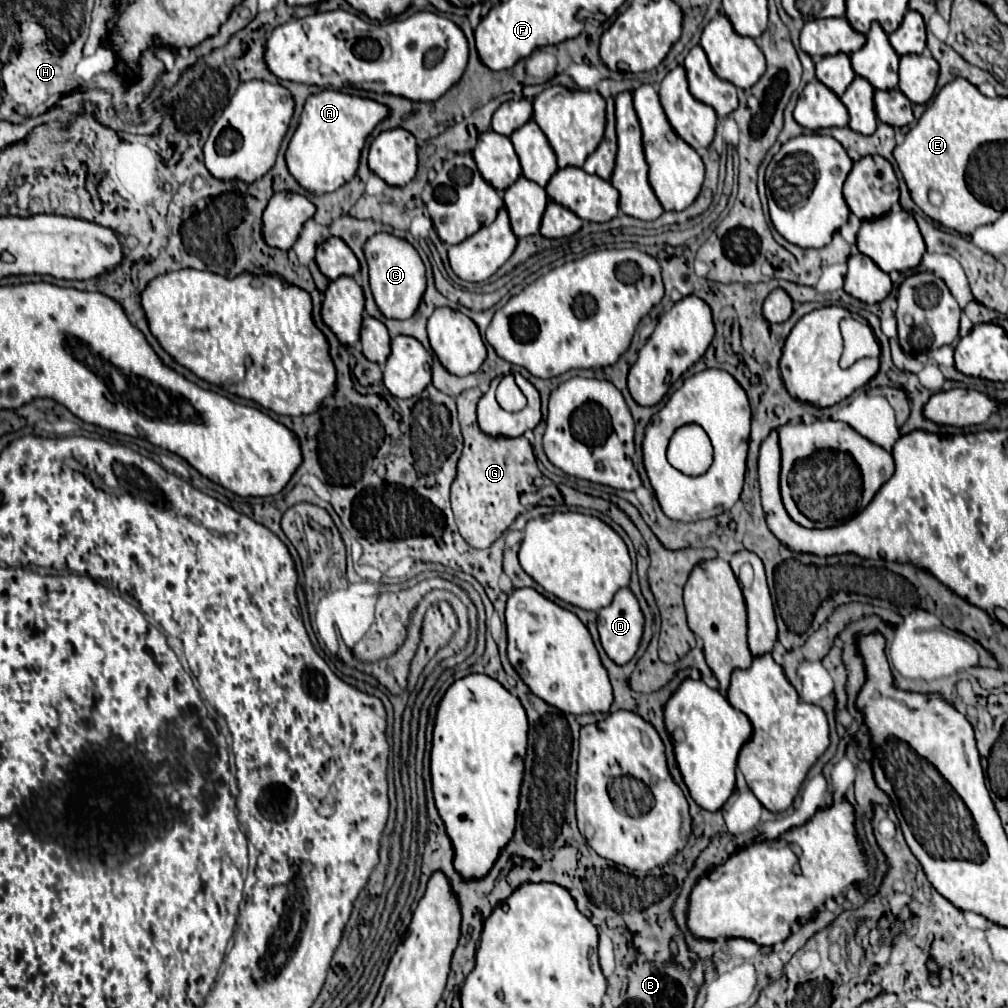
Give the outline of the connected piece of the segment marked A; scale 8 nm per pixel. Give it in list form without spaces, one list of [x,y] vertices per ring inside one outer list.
[[[326,89],[308,97],[300,125],[286,153],[286,163],[292,177],[306,191],[316,195],[336,191],[356,175],[360,151],[366,143],[366,137],[384,117],[388,117],[388,113],[390,109],[386,105],[380,105],[372,99],[346,95],[334,89]]]

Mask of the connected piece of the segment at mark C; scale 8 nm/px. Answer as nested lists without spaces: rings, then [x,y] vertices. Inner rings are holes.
[[[378,233],[366,241],[364,253],[368,259],[368,267],[370,267],[370,287],[378,303],[378,309],[390,319],[412,317],[426,289],[424,263],[420,255],[416,253],[416,249],[404,239],[398,239],[388,233]]]

